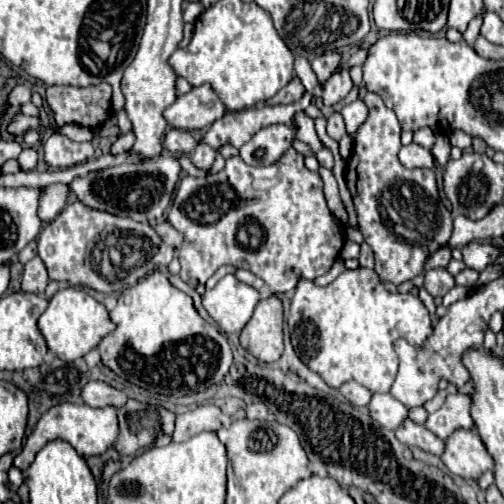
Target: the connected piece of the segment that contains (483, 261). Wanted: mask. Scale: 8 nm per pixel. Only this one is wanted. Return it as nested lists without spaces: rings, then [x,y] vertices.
[[[470,242],[462,248],[462,256],[468,268],[474,268],[478,272],[482,272],[488,264],[494,262],[494,258],[500,254],[498,248],[490,246],[490,244],[480,244],[480,242]]]

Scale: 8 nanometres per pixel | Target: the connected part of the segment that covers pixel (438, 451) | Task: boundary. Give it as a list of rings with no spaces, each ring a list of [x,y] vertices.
[[[406,420],[396,430],[396,438],[406,446],[418,446],[420,450],[436,454],[436,456],[442,456],[442,452],[444,452],[444,440],[440,440],[436,434],[428,432],[428,428],[414,424],[412,420]]]

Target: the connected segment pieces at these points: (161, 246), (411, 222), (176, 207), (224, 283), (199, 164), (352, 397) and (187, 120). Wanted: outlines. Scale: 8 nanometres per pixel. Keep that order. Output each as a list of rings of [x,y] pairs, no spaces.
[[[82,202],[68,204],[52,222],[44,224],[36,242],[38,256],[44,260],[50,280],[62,280],[70,286],[86,286],[104,294],[122,292],[126,290],[126,286],[134,286],[138,280],[152,274],[154,270],[166,268],[174,258],[174,248],[168,246],[148,224],[128,220],[122,222],[122,228],[118,228],[118,216],[86,208]]]
[[[372,92],[362,100],[370,114],[354,136],[354,150],[346,162],[346,184],[358,214],[358,228],[374,250],[378,278],[398,286],[422,274],[428,256],[448,244],[452,216],[440,200],[434,172],[428,168],[408,170],[400,164],[400,124],[396,114]]]
[[[288,148],[284,156],[270,166],[246,166],[240,156],[234,156],[228,158],[224,170],[216,174],[206,178],[182,178],[176,188],[168,222],[184,236],[184,242],[178,250],[178,260],[182,264],[180,278],[192,288],[206,284],[206,280],[220,266],[232,264],[260,276],[272,294],[292,292],[300,278],[314,280],[316,276],[326,274],[344,244],[342,228],[326,206],[320,174],[310,172],[304,166],[304,156],[294,148]]]
[[[234,274],[224,276],[212,290],[206,290],[202,296],[206,312],[228,334],[240,332],[246,326],[258,300],[260,294],[252,286],[236,280]]]
[[[198,144],[190,160],[192,160],[192,164],[194,164],[196,168],[200,168],[200,170],[210,170],[210,166],[212,166],[212,162],[214,162],[214,156],[216,156],[216,152],[214,152],[208,144]]]
[[[350,380],[346,384],[340,386],[340,392],[354,404],[354,406],[368,406],[368,400],[372,398],[372,392],[368,388],[364,388],[362,384]]]
[[[208,84],[192,88],[188,94],[178,96],[176,102],[164,112],[164,118],[182,130],[200,130],[210,126],[226,112],[224,104],[220,104],[220,96],[208,88]]]

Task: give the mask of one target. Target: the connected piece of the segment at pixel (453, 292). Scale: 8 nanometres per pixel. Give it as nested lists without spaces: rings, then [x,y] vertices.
[[[455,285],[446,295],[442,298],[442,305],[449,307],[451,304],[462,300],[468,296],[468,289],[463,286]]]

